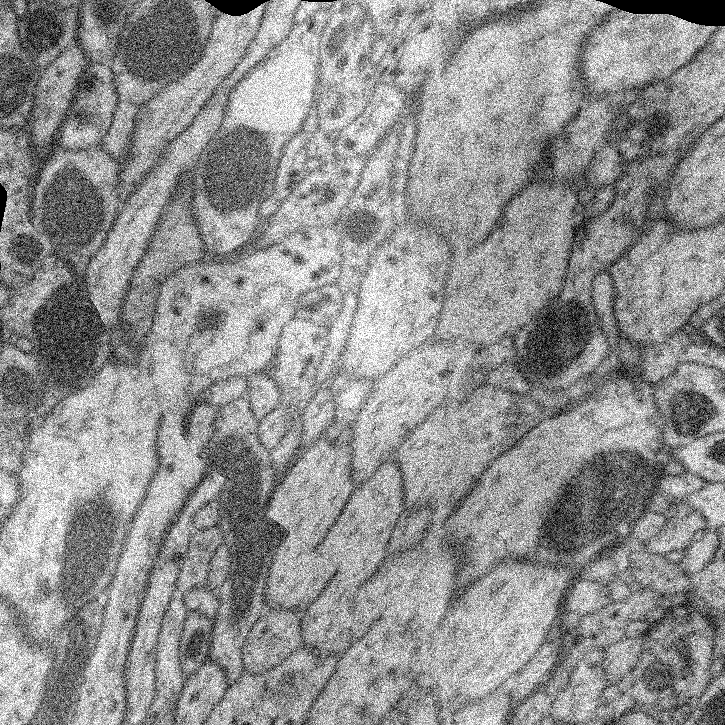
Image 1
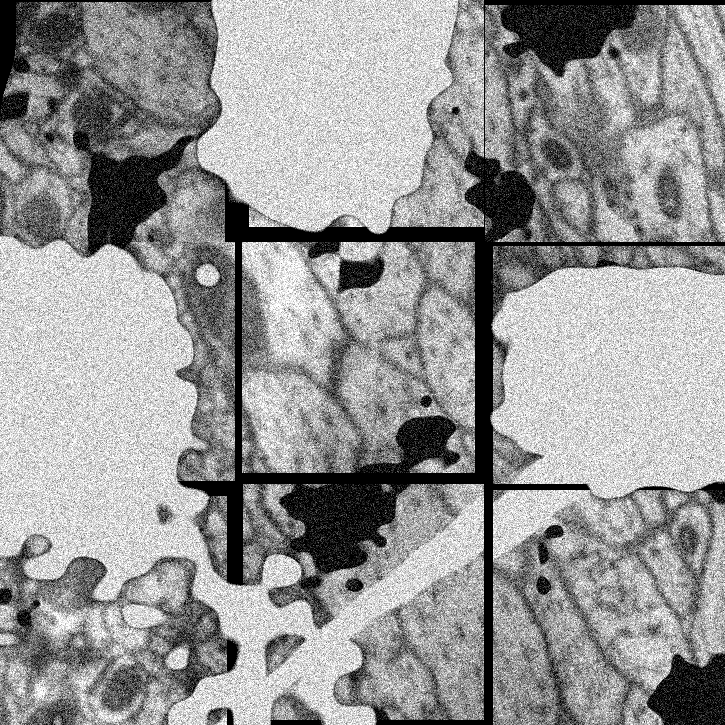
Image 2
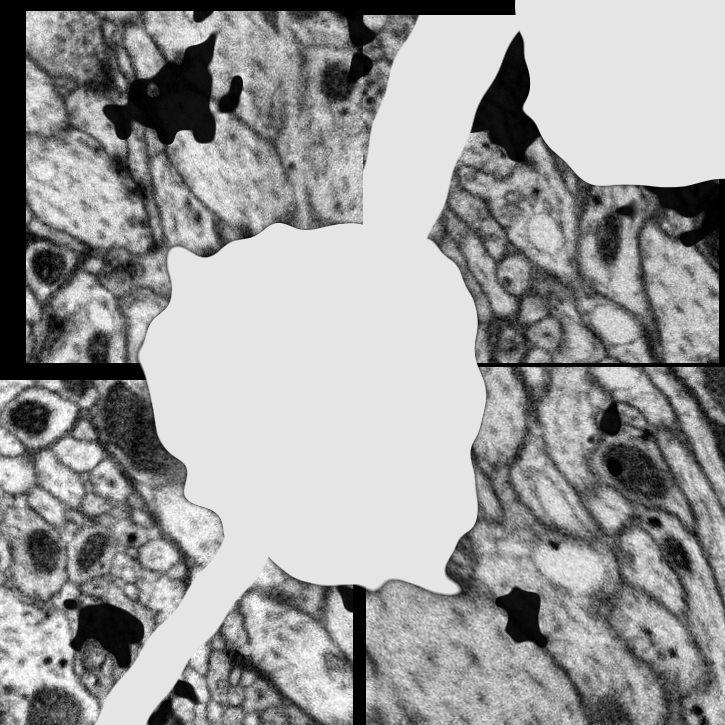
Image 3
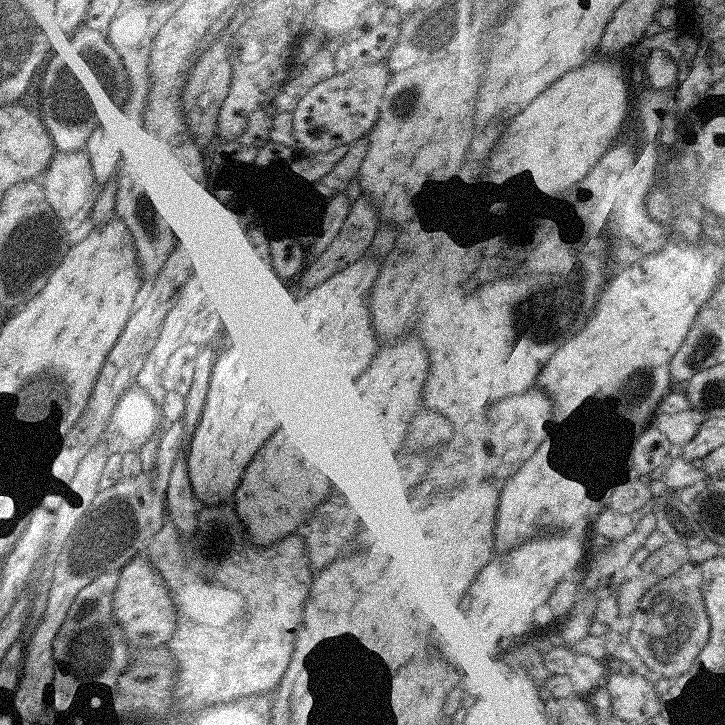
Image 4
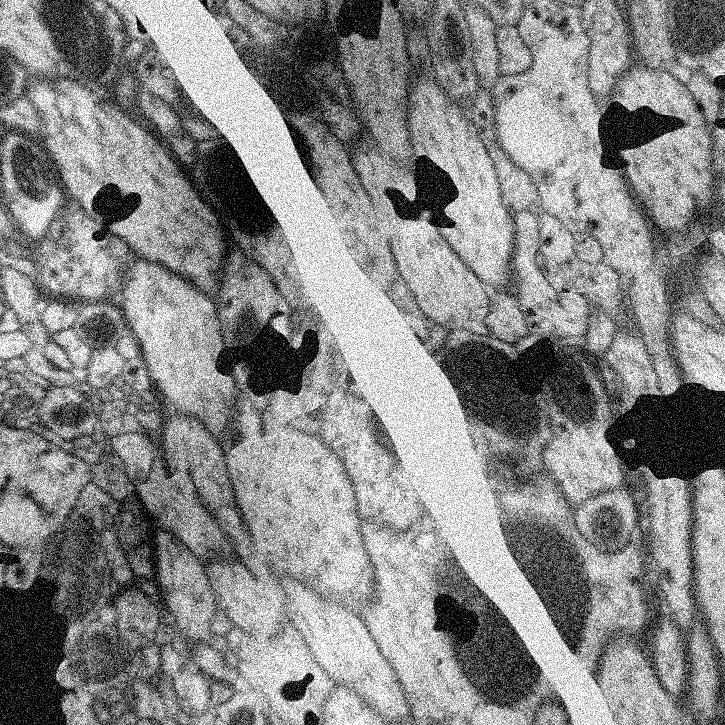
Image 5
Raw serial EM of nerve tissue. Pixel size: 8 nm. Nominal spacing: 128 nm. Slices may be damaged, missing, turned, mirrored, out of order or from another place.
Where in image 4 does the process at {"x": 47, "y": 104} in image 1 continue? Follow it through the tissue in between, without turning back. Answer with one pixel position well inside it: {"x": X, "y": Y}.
{"x": 72, "y": 9}

